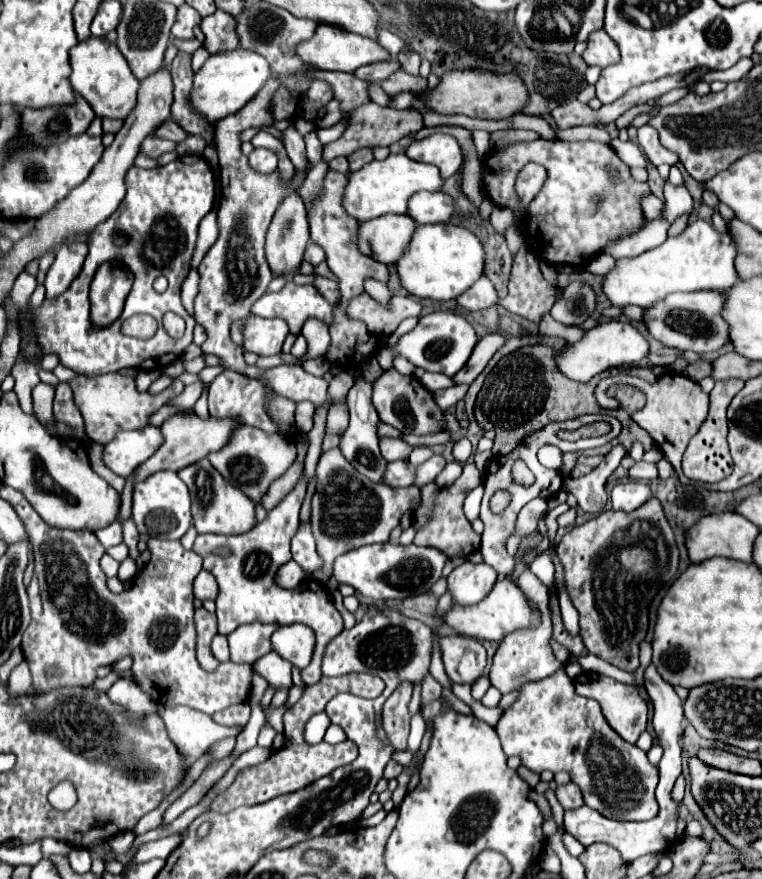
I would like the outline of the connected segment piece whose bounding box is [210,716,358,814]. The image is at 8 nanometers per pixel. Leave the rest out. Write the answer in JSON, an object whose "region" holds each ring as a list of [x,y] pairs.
{"region":[[[286,716],[284,718],[284,724],[286,724],[286,734],[288,734],[288,746],[272,752],[272,756],[262,762],[262,764],[256,764],[252,768],[246,768],[242,770],[234,784],[220,796],[216,796],[216,800],[212,802],[210,810],[218,812],[218,814],[226,814],[238,806],[254,806],[254,804],[262,804],[262,802],[268,802],[276,796],[282,796],[282,794],[290,794],[290,792],[296,792],[312,782],[316,782],[318,778],[334,772],[336,768],[340,766],[346,766],[350,762],[354,762],[358,758],[358,748],[354,742],[346,740],[342,744],[326,744],[326,742],[320,742],[320,744],[306,744],[302,742],[302,736],[292,736],[290,738],[290,718]]]}

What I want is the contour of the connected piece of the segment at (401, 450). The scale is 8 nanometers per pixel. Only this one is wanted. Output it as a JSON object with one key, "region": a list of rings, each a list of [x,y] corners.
{"region":[[[380,438],[380,450],[384,460],[394,462],[394,460],[404,460],[412,452],[412,446],[408,446],[404,440],[398,438]]]}

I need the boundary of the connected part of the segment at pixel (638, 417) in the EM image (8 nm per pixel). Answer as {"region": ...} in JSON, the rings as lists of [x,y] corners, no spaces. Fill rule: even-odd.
{"region":[[[618,374],[618,376],[610,376],[610,378],[600,380],[600,384],[596,386],[596,400],[598,400],[598,404],[602,408],[618,408],[620,406],[620,402],[616,398],[610,398],[606,394],[606,390],[610,386],[614,386],[614,384],[630,384],[634,388],[638,388],[640,392],[644,392],[646,406],[642,410],[636,410],[632,414],[632,420],[654,438],[654,442],[658,444],[658,448],[662,450],[662,454],[674,466],[678,478],[684,484],[690,484],[692,480],[688,480],[684,476],[684,472],[682,472],[682,456],[686,452],[686,446],[688,446],[690,438],[700,430],[702,422],[708,416],[708,394],[704,394],[700,390],[700,384],[698,382],[692,382],[690,378],[686,378],[682,374],[660,376],[656,380],[656,384],[648,384],[648,382],[644,382],[640,378],[634,378],[634,376],[628,376],[628,374]],[[662,436],[664,436],[664,440],[662,440]]]}

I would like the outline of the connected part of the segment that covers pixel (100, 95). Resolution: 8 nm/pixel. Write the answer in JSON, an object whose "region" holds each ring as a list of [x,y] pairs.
{"region":[[[88,38],[84,42],[78,42],[70,50],[70,84],[74,92],[82,94],[88,104],[92,104],[92,110],[98,118],[114,118],[124,120],[136,106],[136,94],[138,94],[138,78],[132,74],[126,58],[120,54],[120,50],[110,44],[108,40],[96,40]]]}

